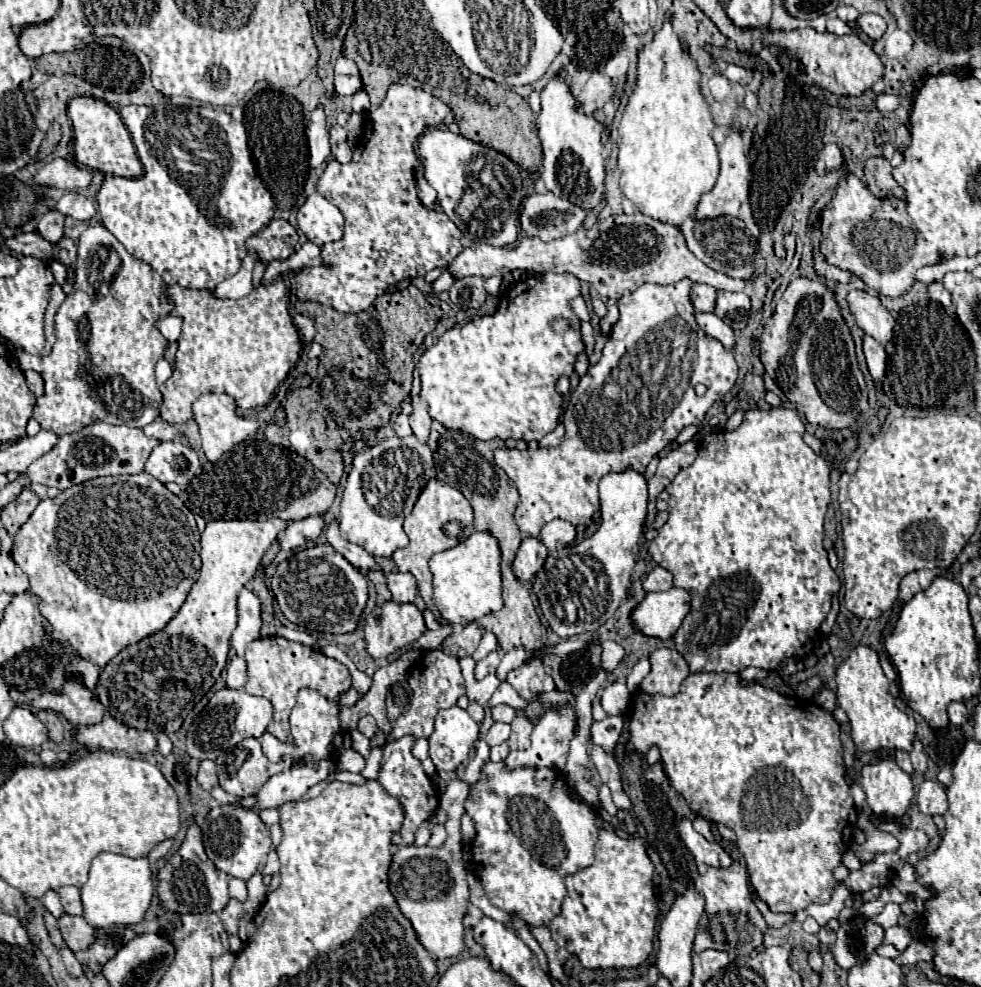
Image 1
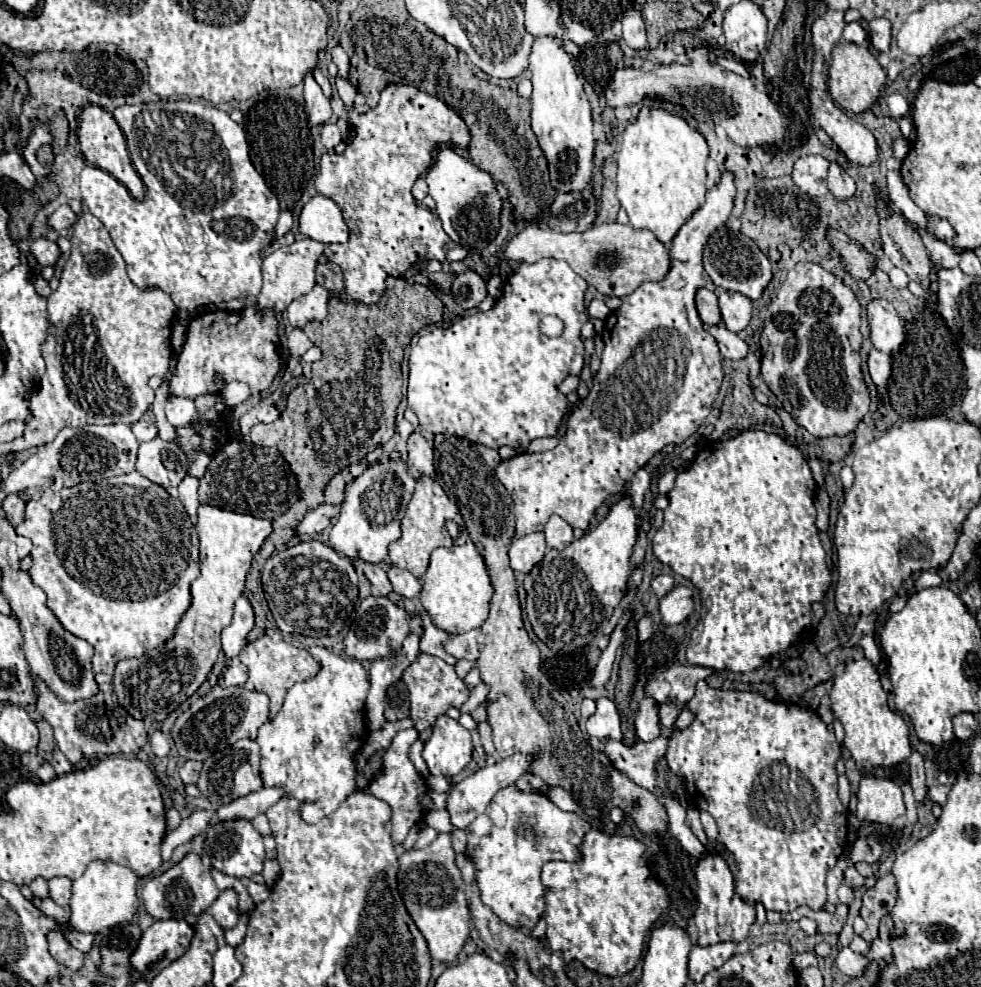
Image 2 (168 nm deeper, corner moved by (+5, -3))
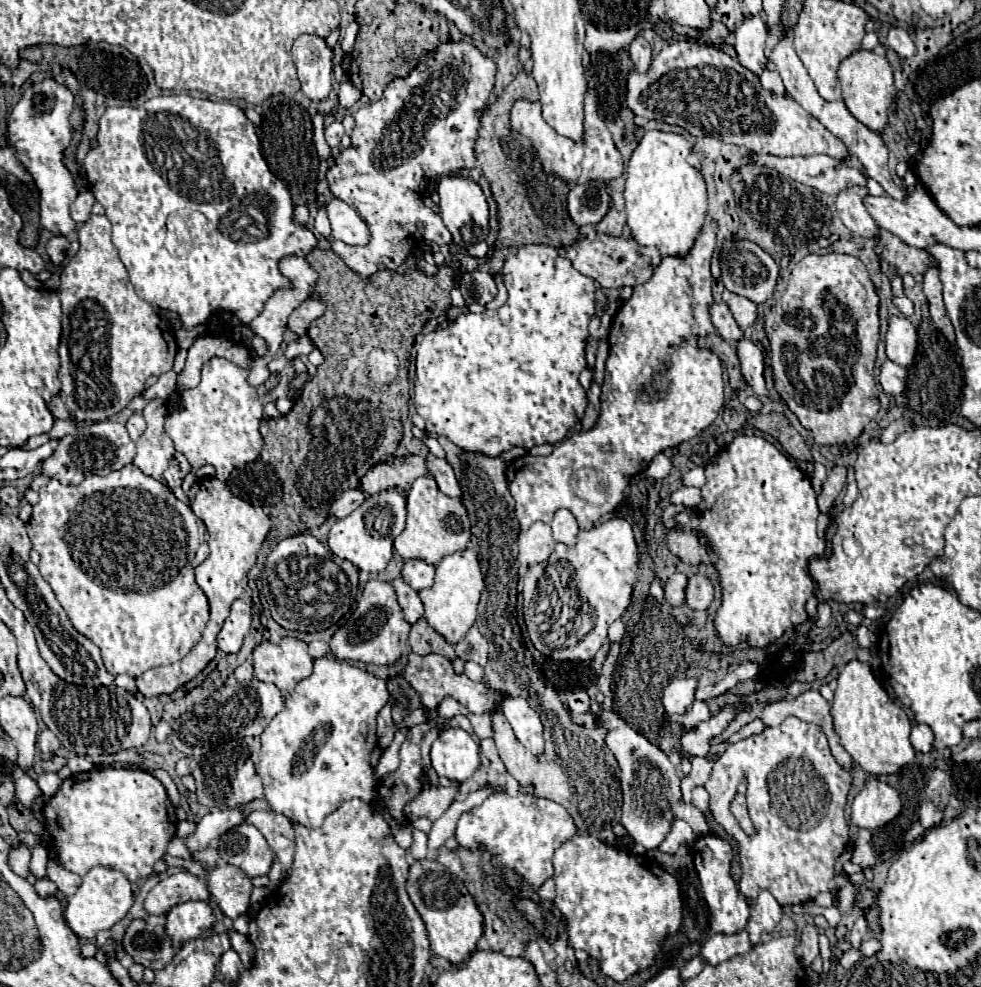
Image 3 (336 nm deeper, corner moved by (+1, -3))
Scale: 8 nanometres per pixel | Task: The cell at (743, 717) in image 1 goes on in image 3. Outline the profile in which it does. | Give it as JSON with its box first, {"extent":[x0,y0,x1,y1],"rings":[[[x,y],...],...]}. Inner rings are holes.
{"extent":[705,716,851,906],"rings":[[[787,716],[775,728],[765,728],[761,734],[729,744],[727,750],[715,760],[705,790],[711,796],[711,814],[715,822],[739,842],[739,860],[743,870],[739,892],[745,898],[755,900],[761,890],[769,890],[781,906],[809,902],[821,892],[831,892],[835,888],[835,862],[843,854],[849,840],[849,826],[845,820],[849,788],[851,774],[835,762],[823,730],[817,724],[799,720],[797,716]],[[741,778],[747,780],[747,808],[757,832],[755,836],[747,836],[731,812],[731,800],[737,794]]]}

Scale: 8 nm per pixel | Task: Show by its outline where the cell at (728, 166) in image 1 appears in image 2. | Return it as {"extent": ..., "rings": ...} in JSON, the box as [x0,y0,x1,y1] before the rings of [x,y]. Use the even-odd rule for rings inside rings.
{"extent":[497,174,735,536],"rings":[[[721,174],[715,190],[707,192],[707,202],[681,226],[669,246],[671,270],[659,282],[643,282],[623,298],[623,304],[605,318],[601,368],[593,378],[593,388],[567,420],[567,432],[559,444],[543,454],[517,454],[497,466],[497,478],[507,488],[515,506],[515,534],[525,536],[543,530],[551,514],[559,514],[573,528],[587,530],[595,510],[613,494],[619,494],[631,476],[647,464],[667,444],[683,444],[709,416],[723,382],[721,354],[717,342],[707,334],[695,308],[695,294],[705,286],[703,248],[709,236],[725,224],[735,198],[733,174]]]}

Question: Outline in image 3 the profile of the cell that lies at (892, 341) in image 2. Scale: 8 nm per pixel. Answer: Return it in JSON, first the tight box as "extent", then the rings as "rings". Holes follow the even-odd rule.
{"extent":[885,316,917,366],"rings":[[[889,316],[889,326],[885,334],[887,358],[899,366],[909,366],[915,358],[917,330],[905,316]]]}

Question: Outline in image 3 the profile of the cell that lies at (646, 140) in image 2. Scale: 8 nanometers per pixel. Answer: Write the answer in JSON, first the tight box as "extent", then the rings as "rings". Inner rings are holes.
{"extent":[627,130,707,256],"rings":[[[647,130],[627,164],[627,224],[641,246],[657,246],[663,256],[685,256],[707,214],[707,186],[703,174],[687,162],[691,152],[693,142],[679,132]]]}

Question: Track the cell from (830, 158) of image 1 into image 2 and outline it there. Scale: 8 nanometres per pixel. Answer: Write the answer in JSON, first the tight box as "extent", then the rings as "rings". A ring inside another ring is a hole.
{"extent":[829,162,855,200],"rings":[[[831,162],[829,166],[829,190],[837,200],[847,200],[851,196],[855,196],[855,182],[853,178],[845,172],[843,166],[839,166],[837,162]]]}

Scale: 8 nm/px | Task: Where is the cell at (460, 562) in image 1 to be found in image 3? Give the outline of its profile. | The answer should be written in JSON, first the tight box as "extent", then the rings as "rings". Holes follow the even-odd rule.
{"extent":[419,548,485,644],"rings":[[[465,548],[459,552],[447,554],[437,564],[433,586],[419,592],[423,608],[427,610],[429,626],[435,628],[441,636],[445,636],[447,642],[457,644],[459,640],[463,640],[477,618],[477,604],[479,604],[479,596],[481,596],[483,588],[485,588],[485,582],[483,582],[479,558],[477,558],[475,550]]]}

